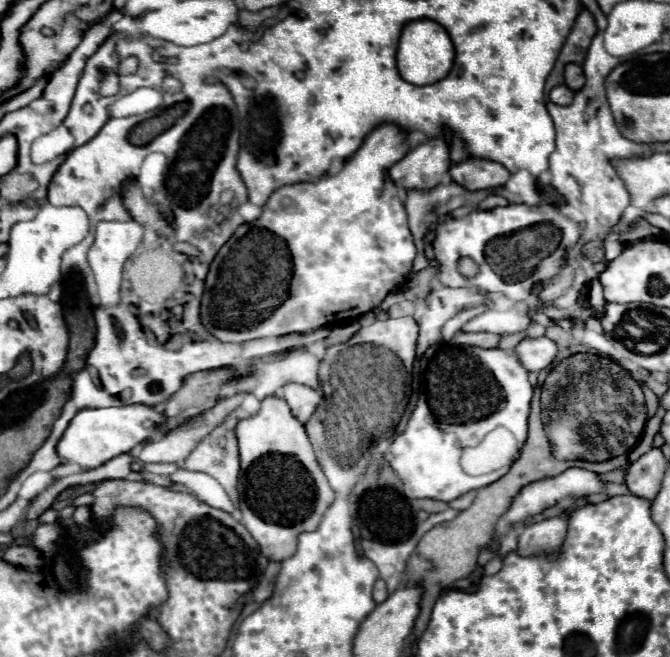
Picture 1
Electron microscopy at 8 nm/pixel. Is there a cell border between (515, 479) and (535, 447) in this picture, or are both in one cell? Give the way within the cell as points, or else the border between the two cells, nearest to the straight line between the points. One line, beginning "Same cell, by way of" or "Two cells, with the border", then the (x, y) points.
Same cell, by way of (513, 477)

